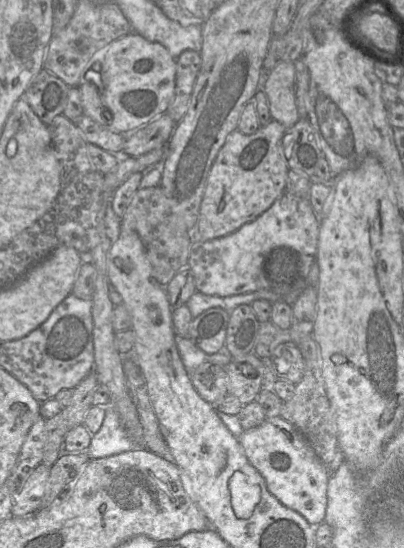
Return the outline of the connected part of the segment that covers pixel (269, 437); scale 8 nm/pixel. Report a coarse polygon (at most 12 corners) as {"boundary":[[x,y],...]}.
{"boundary":[[266,417],[238,439],[271,494],[325,521],[329,470],[295,426]]}

